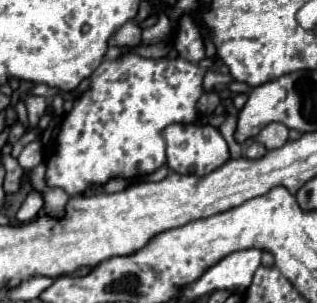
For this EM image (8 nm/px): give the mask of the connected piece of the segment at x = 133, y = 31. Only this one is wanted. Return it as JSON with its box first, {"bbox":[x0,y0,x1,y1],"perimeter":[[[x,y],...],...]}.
{"bbox":[109,19,143,47],"perimeter":[[[131,19],[131,23],[125,23],[125,31],[117,31],[111,37],[109,45],[137,47],[137,45],[141,45],[141,31],[143,31],[143,27],[139,27],[139,19]]]}

